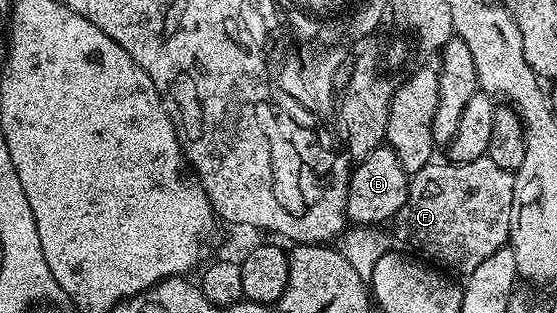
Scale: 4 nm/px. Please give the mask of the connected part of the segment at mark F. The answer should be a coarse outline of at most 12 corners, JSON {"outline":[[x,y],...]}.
{"outline":[[430,161],[395,216],[410,252],[468,273],[509,242],[514,172]]}

